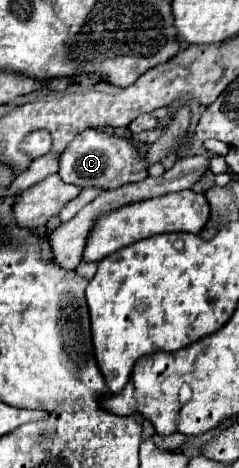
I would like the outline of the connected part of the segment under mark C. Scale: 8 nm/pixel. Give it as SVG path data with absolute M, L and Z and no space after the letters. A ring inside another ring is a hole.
M90 127L74 137L74 141L64 149L60 157L58 175L62 181L76 185L80 189L100 187L100 189L116 189L132 181L142 181L148 177L150 163L142 157L138 145L130 143L126 137L114 137L104 129Z

